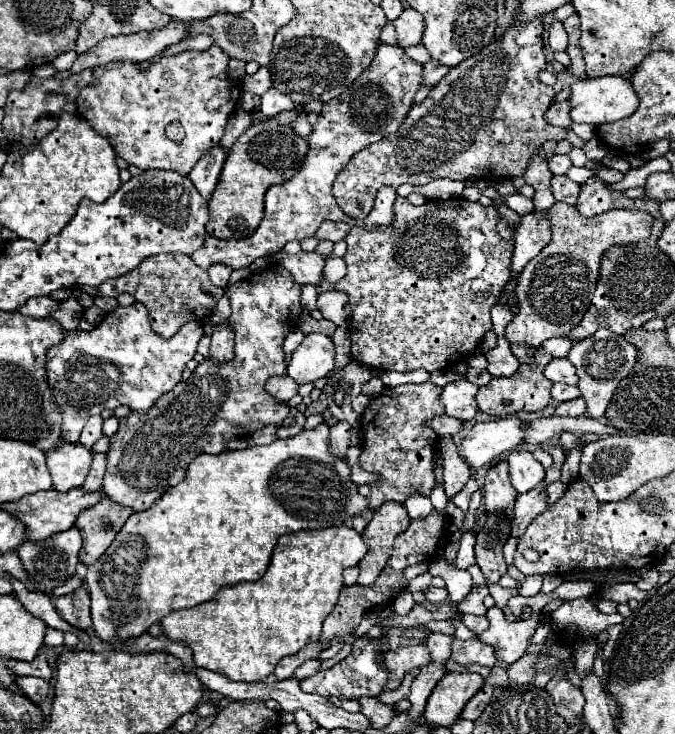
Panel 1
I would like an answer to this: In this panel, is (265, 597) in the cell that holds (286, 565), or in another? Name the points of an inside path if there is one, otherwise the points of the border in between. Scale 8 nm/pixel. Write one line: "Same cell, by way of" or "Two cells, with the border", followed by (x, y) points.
Same cell, by way of (274, 579)

